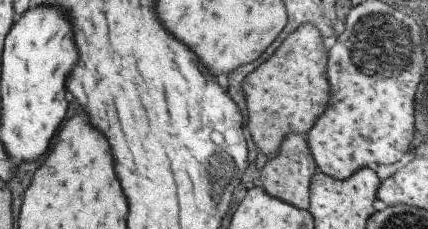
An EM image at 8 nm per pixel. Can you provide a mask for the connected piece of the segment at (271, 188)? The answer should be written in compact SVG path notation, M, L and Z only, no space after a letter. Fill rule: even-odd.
M289 134L281 144L279 148L278 156L268 159L266 165L261 170L261 185L266 191L268 196L277 198L278 200L284 201L293 207L300 210L309 209L309 186L312 175L318 172L317 166L315 165L314 159L312 158L311 152L307 142L304 141L300 134Z

